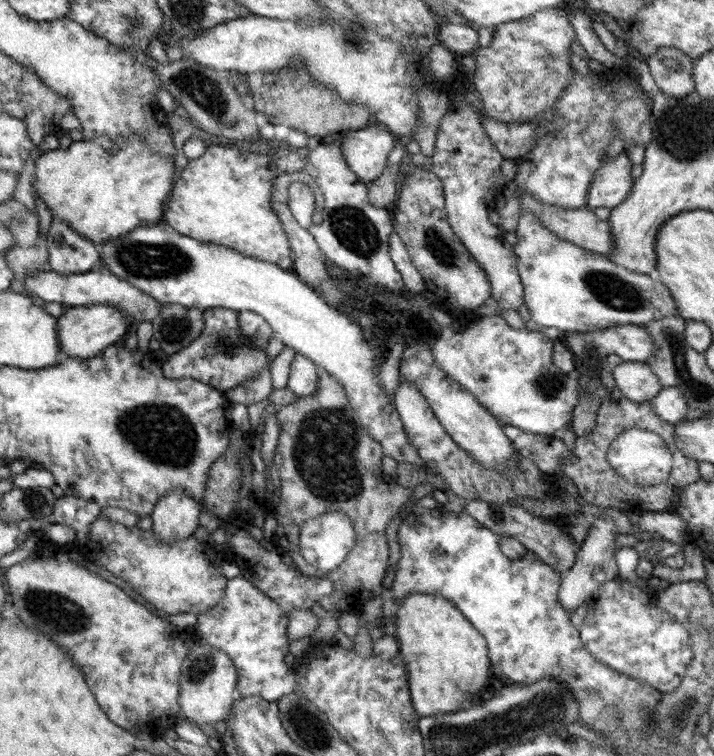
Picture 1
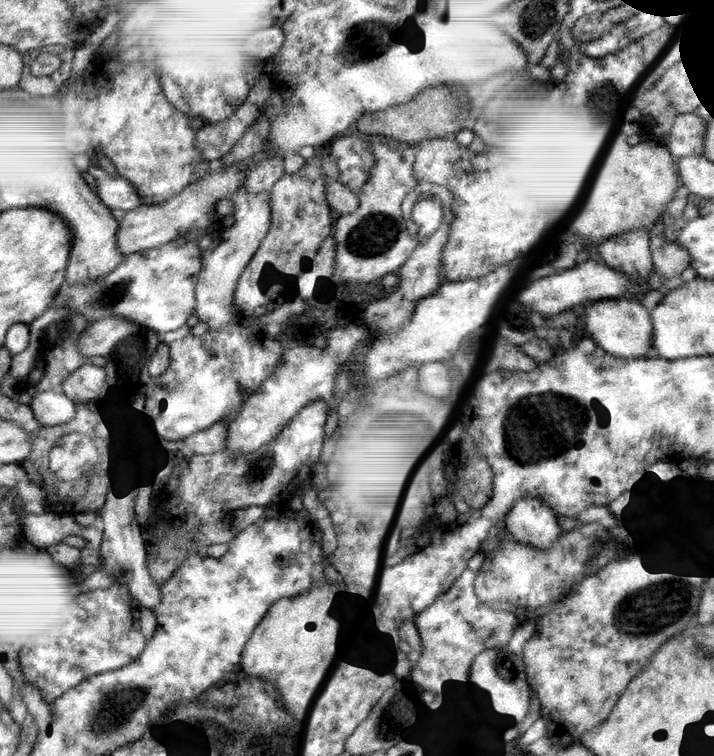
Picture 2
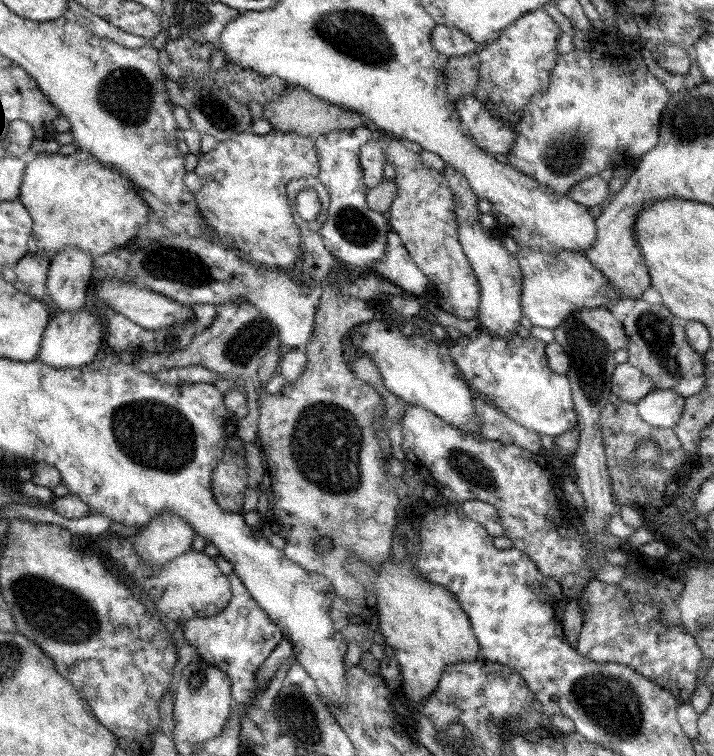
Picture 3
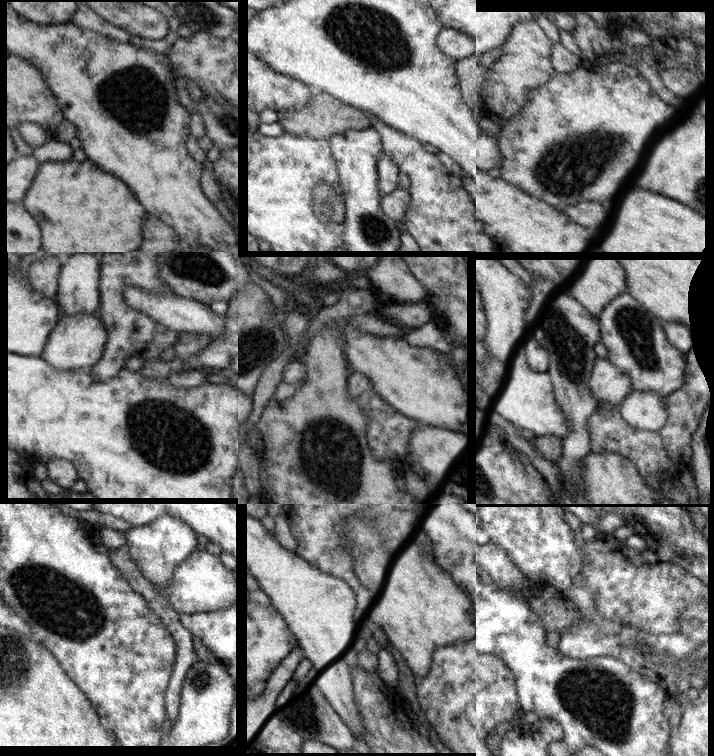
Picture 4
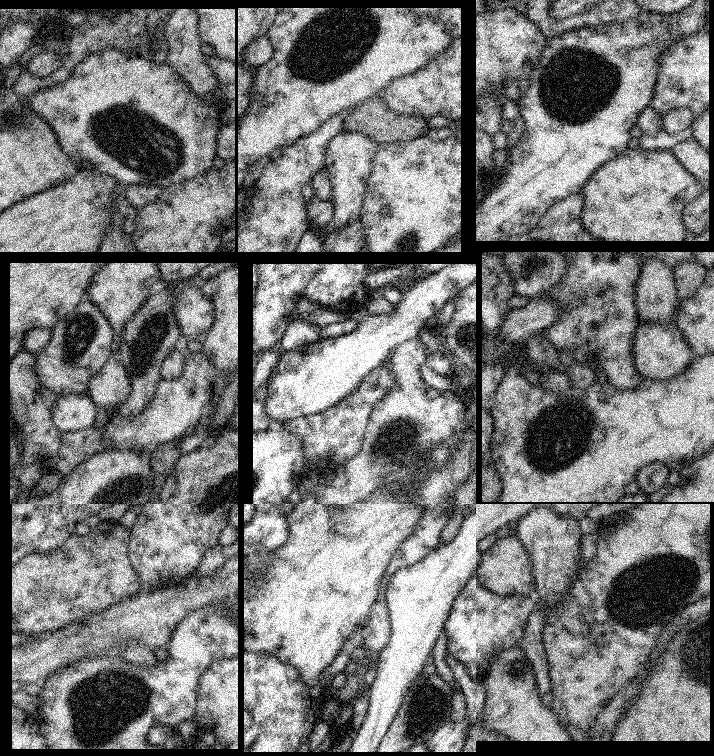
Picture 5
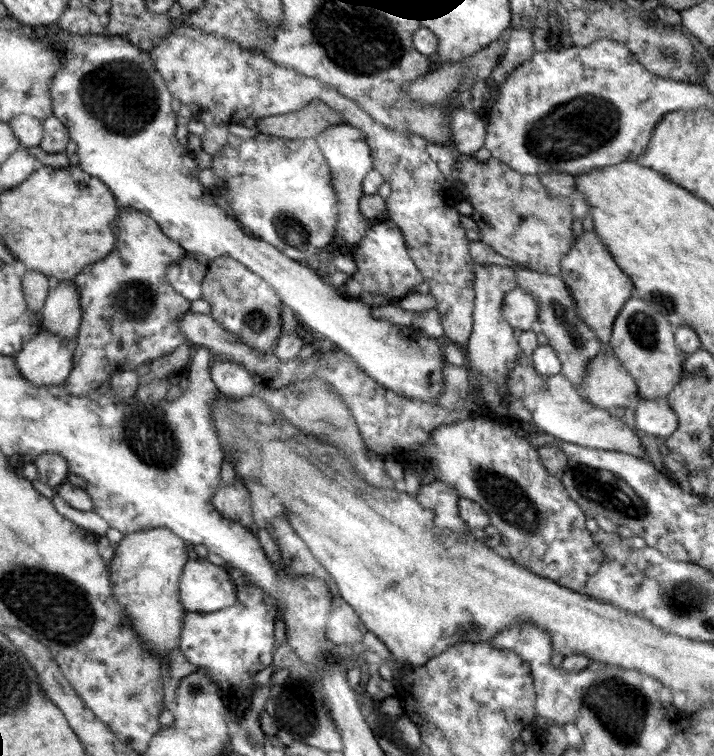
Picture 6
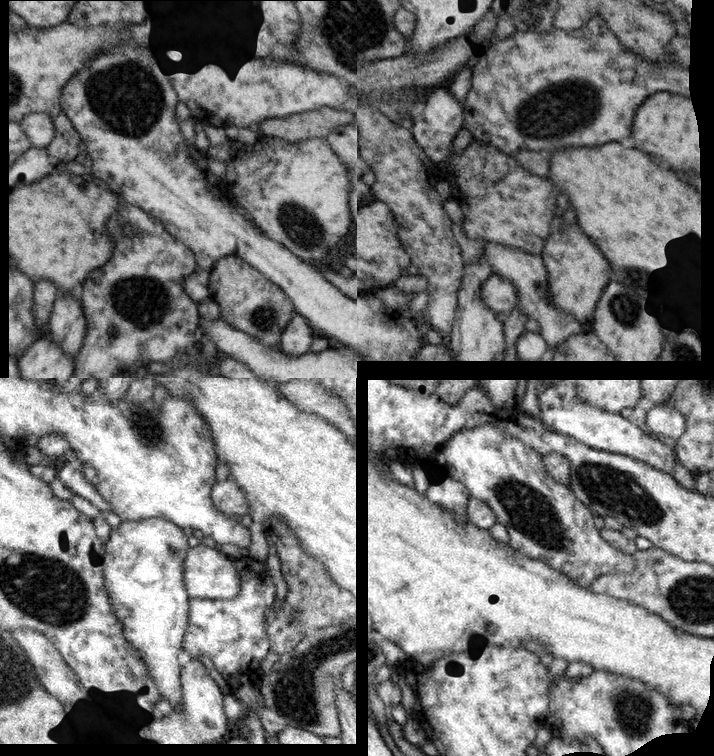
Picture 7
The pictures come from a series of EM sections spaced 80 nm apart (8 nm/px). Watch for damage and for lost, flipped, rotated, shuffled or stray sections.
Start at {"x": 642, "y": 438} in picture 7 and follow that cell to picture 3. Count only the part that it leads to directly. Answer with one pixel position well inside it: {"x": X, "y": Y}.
{"x": 513, "y": 373}

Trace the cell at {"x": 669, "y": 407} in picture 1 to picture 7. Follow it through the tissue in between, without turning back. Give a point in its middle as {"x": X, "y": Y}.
{"x": 663, "y": 420}

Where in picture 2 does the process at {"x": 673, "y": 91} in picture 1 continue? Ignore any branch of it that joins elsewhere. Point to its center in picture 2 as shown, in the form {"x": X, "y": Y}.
{"x": 44, "y": 86}

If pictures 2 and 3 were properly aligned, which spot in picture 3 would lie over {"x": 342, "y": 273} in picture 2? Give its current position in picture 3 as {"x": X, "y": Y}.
{"x": 382, "y": 267}

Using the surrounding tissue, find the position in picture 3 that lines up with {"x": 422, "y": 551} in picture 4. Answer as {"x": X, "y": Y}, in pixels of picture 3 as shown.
{"x": 426, "y": 564}

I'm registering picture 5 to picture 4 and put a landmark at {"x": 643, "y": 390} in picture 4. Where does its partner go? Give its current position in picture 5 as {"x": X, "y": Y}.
{"x": 71, "y": 390}

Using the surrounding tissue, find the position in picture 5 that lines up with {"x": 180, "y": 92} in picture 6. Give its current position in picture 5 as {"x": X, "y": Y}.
{"x": 519, "y": 77}

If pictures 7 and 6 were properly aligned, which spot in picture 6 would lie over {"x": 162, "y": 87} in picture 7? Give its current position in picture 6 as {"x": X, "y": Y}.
{"x": 153, "y": 86}

